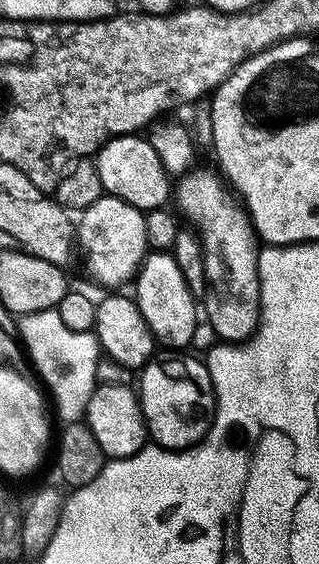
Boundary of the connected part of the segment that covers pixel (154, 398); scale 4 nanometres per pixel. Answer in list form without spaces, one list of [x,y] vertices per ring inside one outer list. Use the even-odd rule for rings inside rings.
[[[189,354],[158,355],[139,372],[139,399],[147,436],[158,448],[180,450],[200,444],[213,424],[217,396],[213,393],[211,374],[204,359]]]

